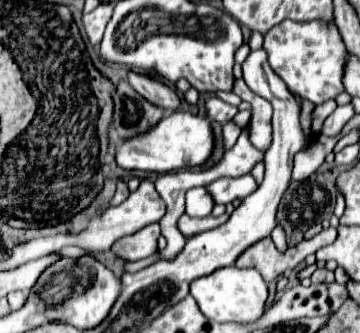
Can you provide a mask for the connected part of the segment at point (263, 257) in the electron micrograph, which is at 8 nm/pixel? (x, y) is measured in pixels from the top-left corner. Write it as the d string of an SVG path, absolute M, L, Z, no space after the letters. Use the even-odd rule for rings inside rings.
M266 237L258 243L254 243L254 247L246 249L238 261L236 267L252 267L256 269L264 281L274 281L278 279L286 269L292 269L294 265L298 265L300 261L304 261L304 257L308 255L308 249L288 249L286 253L280 253L272 239Z

